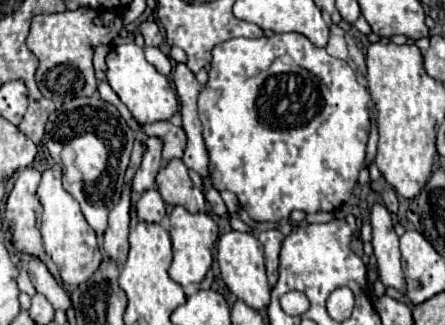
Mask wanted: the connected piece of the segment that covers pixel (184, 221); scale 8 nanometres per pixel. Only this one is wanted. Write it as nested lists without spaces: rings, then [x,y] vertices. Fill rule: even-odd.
[[[174,207],[170,213],[170,237],[174,259],[168,269],[168,275],[178,285],[186,287],[190,283],[200,283],[212,265],[212,249],[218,239],[218,225],[206,213],[190,213],[184,207]]]

